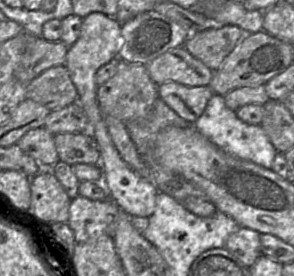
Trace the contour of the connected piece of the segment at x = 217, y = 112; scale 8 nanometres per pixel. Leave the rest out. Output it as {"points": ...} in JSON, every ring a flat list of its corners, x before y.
{"points":[[214,94,208,101,203,114,191,125,225,153,272,169,274,158,278,152,268,135,261,125,250,125,241,121,237,117,236,111,226,106,224,96]]}

